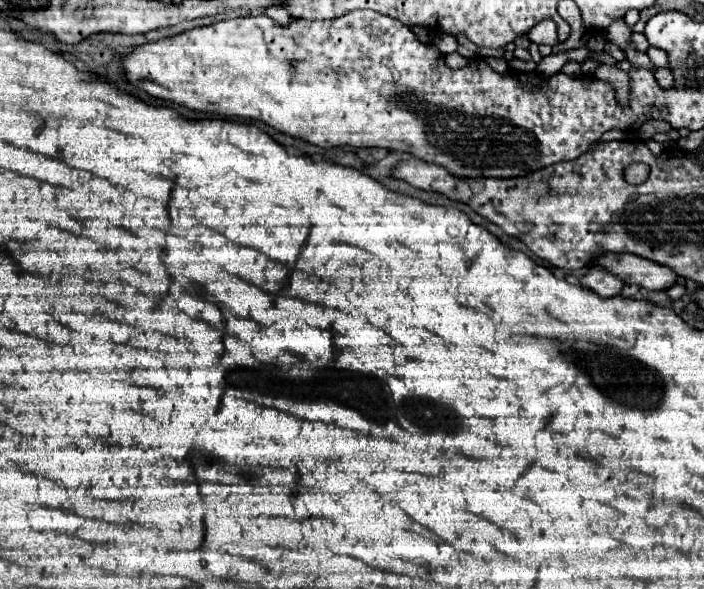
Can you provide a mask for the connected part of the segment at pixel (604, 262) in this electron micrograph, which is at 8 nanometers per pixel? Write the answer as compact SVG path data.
M605 253L595 263L619 275L625 283L637 283L645 289L667 289L677 281L677 273L669 267L631 253Z

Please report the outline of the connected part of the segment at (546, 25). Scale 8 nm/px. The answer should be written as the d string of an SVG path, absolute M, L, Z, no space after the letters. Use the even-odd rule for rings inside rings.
M541 21L539 25L535 25L529 35L527 35L533 43L537 45L551 45L551 47L557 47L559 45L559 39L557 39L557 29L555 29L555 23L553 21Z

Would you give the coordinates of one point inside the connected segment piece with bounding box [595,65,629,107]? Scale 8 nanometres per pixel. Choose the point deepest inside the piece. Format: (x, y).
(619, 80)

